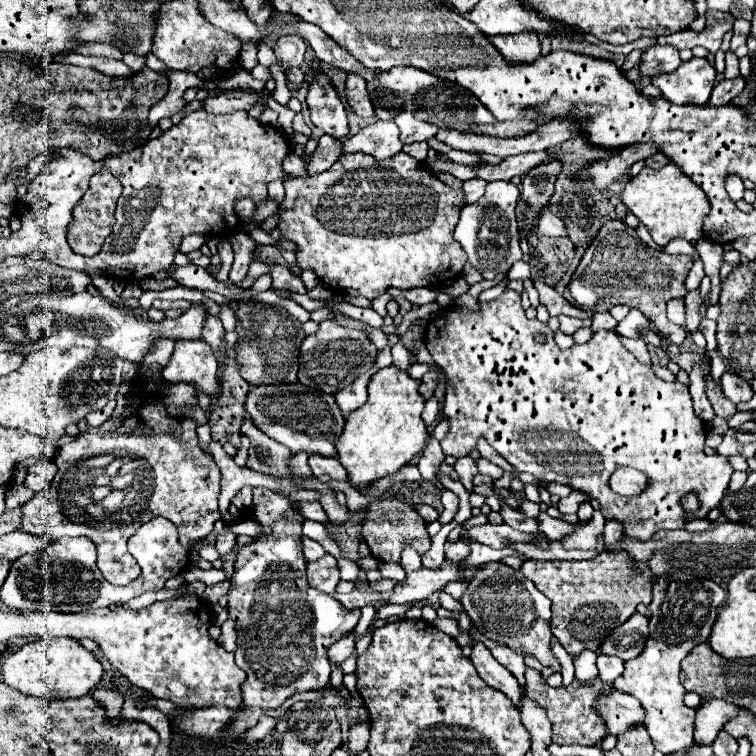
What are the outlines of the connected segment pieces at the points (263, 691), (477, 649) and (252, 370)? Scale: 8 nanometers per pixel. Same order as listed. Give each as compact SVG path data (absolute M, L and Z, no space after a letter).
M253 488L253 502L249 508L241 512L241 520L255 520L261 526L263 536L253 538L251 544L241 546L237 550L235 558L235 574L231 576L233 588L229 590L229 604L227 612L229 618L235 620L237 626L237 650L235 650L235 662L239 668L247 672L247 680L243 682L243 704L235 716L225 728L223 742L239 740L243 732L253 728L263 716L269 712L281 708L281 704L291 698L297 692L307 690L323 690L329 682L331 666L327 658L327 650L333 642L347 636L359 622L361 610L349 610L343 604L339 604L331 594L319 592L309 586L307 582L307 560L303 556L303 544L301 544L301 526L303 526L303 514L293 506L295 502L287 498L285 494L275 494L267 488Z
M473 644L473 654L471 654L471 662L473 666L477 668L479 676L491 684L493 688L505 692L505 696L519 708L521 706L521 698L523 698L523 690L519 686L519 682L515 680L515 676L505 668L501 666L493 656L491 652L483 646L483 644Z
M247 300L237 308L237 334L239 334L239 348L237 348L237 362L241 366L241 376L253 386L267 386L279 382L297 382L297 350L305 338L301 322L291 316L281 306L267 306L257 300Z

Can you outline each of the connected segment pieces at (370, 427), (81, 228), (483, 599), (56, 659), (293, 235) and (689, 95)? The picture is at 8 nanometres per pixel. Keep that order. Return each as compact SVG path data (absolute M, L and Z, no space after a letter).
M387 366L381 368L379 372L375 372L369 380L369 402L365 402L361 408L357 408L355 412L351 412L347 416L347 424L343 430L343 436L335 442L337 454L339 454L339 462L347 468L349 472L349 480L353 488L359 486L367 486L377 478L383 478L387 474L397 472L401 466L405 466L407 462L411 462L413 456L417 456L427 440L427 426L421 418L421 412L425 408L425 398L419 394L419 380L413 380L407 372L395 368L395 366Z
M103 168L99 170L91 182L89 182L89 190L83 194L83 200L79 200L79 204L75 206L73 212L73 224L67 230L67 240L69 246L85 256L91 256L93 252L99 252L99 248L103 246L105 238L111 234L111 228L115 224L115 206L117 206L117 198L121 196L123 188L121 182L115 182L115 176Z
M485 562L483 568L475 570L475 576L471 578L467 590L461 596L461 604L465 606L465 612L469 614L473 626L487 638L517 648L523 654L529 652L537 656L543 666L553 668L553 672L561 670L549 648L551 600L543 592L539 592L531 580L525 580L521 572L501 562Z
M41 638L21 646L3 662L3 682L41 698L81 698L101 680L101 662L75 638Z
M361 152L343 154L323 174L303 176L303 178L287 178L283 182L283 186L285 186L285 202L281 206L281 220L279 220L279 228L283 230L283 238L289 238L289 240L293 240L297 244L297 248L299 248L299 254L297 254L299 268L315 270L319 280L325 286L329 286L333 292L337 288L337 290L341 290L343 294L349 294L349 296L365 296L369 300L375 300L381 294L385 294L391 286L405 290L405 288L417 288L417 286L433 286L437 280L455 278L455 276L459 276L463 272L463 266L467 264L467 254L463 252L459 242L453 238L453 230L455 230L455 224L459 220L459 212L465 206L465 192L451 190L435 174L421 168L419 162L415 158L411 158L409 154L405 154L405 152L399 152L399 154L395 154L395 156L387 158L387 160L377 160L375 156L361 154Z
M707 58L681 62L677 70L653 76L651 82L673 104L707 104L717 70Z

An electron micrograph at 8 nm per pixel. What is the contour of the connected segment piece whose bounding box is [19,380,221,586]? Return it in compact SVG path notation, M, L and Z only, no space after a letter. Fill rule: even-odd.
M137 380L123 382L117 396L117 410L113 418L99 428L89 426L87 434L81 434L75 442L61 446L57 454L59 472L55 474L51 488L45 488L43 492L35 494L33 500L29 500L23 506L23 522L19 530L41 536L45 540L57 540L63 536L91 538L97 546L97 568L111 584L119 586L133 582L141 572L139 564L127 552L127 538L147 520L163 516L171 520L179 530L183 524L183 548L187 550L191 550L199 538L205 538L215 528L215 522L221 520L217 506L221 470L215 464L213 456L205 454L199 448L195 432L197 424L207 422L207 414L197 406L195 392L191 392L191 388L187 388L185 384L163 382L163 386L169 390L169 394L147 392L143 384L137 384ZM185 404L193 406L193 418L187 418L183 410ZM129 472L133 472L133 482L127 484L127 488L117 490L111 486L111 478L119 478Z

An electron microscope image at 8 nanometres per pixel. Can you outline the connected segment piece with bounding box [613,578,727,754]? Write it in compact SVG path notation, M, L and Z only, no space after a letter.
M691 578L689 584L685 584L685 592L679 594L677 590L679 584L673 584L673 590L663 588L661 596L653 596L649 610L651 610L651 620L649 620L649 638L645 642L643 652L625 662L625 672L613 682L613 686L619 692L627 692L631 696L635 696L643 708L647 710L647 720L645 720L645 728L655 744L655 748L663 754L671 754L671 752L679 752L683 748L689 748L693 744L693 730L695 730L695 708L689 708L683 704L683 696L685 696L685 688L679 682L679 664L683 662L683 658L701 642L705 642L711 634L711 628L717 620L717 608L723 604L727 592L721 584L709 580L709 578L697 578L697 582Z

